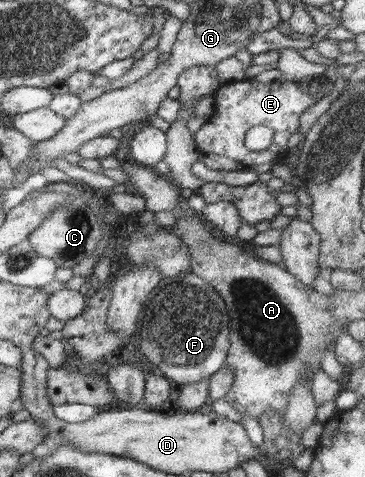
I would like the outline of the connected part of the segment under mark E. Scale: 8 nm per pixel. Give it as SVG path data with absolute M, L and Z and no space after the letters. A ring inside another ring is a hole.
M243 79L221 85L213 94L215 105L212 115L194 134L194 145L202 153L225 156L248 168L252 165L270 164L270 161L277 160L277 155L289 151L287 148L289 137L299 131L299 116L308 110L310 105L316 104L322 97L330 95L334 89L334 83L328 81L321 87L316 94L310 94L310 92L302 92L297 81L262 84L254 80ZM260 125L273 128L272 146L266 152L264 150L253 152L248 150L244 144L246 132L250 128Z

